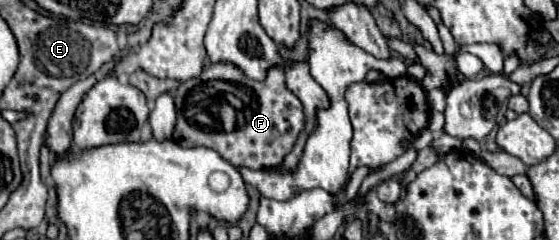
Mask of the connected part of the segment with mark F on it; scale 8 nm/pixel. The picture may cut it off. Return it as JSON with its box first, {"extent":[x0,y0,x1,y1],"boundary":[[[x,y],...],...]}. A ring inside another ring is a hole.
{"extent":[173,62,303,168],"boundary":[[[231,62],[211,64],[201,76],[181,82],[175,92],[177,126],[173,140],[185,148],[207,146],[219,152],[235,168],[275,168],[283,162],[285,154],[293,148],[299,132],[303,130],[303,106],[299,98],[287,90],[285,74],[279,68],[269,68],[267,78],[257,82],[243,74]],[[227,102],[235,108],[235,126],[225,130],[217,104]]]}

